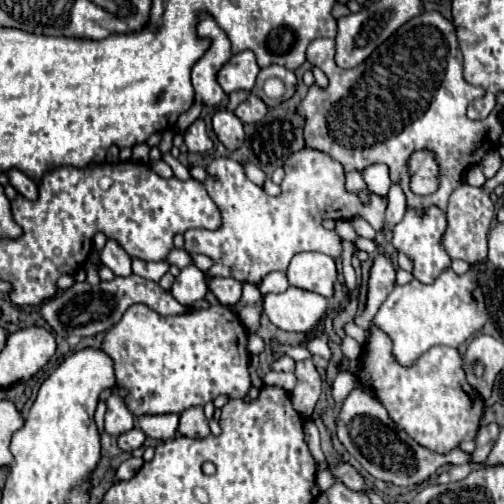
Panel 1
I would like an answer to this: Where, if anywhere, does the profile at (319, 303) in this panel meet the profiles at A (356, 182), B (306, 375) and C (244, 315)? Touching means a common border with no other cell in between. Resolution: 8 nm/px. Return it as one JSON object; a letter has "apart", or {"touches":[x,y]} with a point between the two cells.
{"A":"apart","B":"apart","C":{"touches":[263,305]}}

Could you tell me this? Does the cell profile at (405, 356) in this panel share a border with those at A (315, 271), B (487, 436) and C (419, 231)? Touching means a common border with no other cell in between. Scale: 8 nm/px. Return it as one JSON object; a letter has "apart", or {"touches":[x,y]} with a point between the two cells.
{"A":"apart","B":"apart","C":{"touches":[433,280]}}

